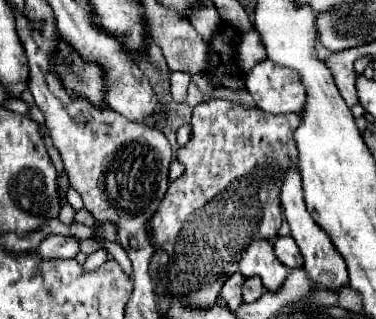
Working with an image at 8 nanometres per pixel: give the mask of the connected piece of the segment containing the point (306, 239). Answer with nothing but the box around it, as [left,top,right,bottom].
[280,162,348,290]

